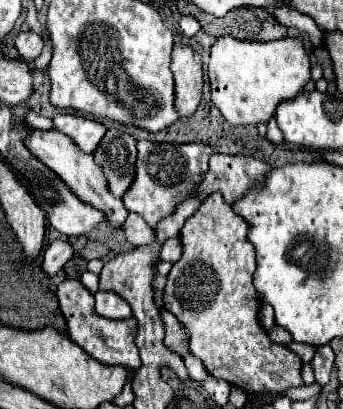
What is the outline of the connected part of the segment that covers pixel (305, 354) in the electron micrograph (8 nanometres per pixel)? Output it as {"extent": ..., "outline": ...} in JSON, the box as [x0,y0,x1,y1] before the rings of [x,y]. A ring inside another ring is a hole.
{"extent":[287,342,317,364],"outline":[[[291,342],[287,348],[293,350],[305,364],[311,362],[313,356],[315,356],[315,352],[317,352],[317,346],[305,346],[305,344],[301,344],[301,342]]]}

